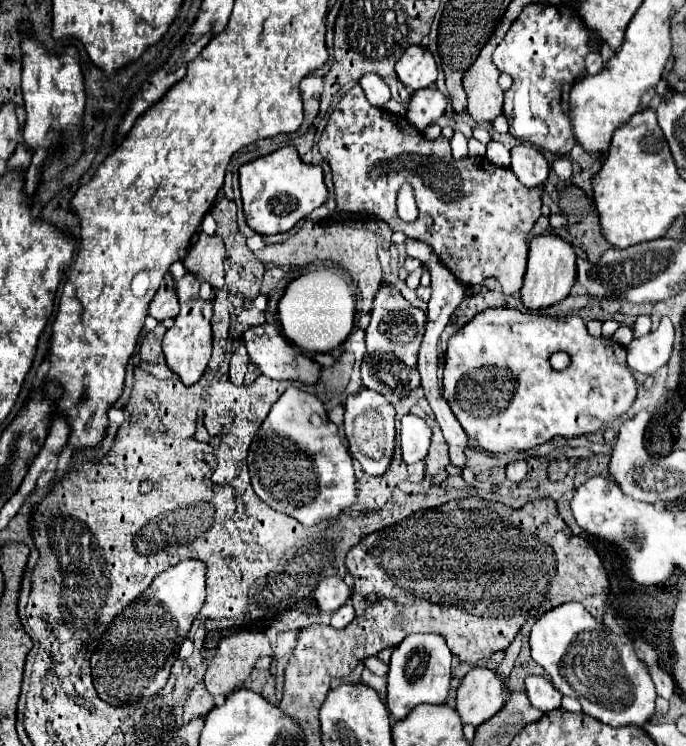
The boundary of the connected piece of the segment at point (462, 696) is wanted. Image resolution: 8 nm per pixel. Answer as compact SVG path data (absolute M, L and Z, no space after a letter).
M473 668L457 688L455 710L463 724L479 726L507 702L503 680L489 668Z

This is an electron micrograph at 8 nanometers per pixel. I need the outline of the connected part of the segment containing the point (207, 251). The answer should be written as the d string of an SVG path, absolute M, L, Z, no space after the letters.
M199 232L195 244L183 258L183 264L199 280L207 280L213 288L221 288L225 278L223 260L225 260L223 240L219 236L209 236L205 232Z

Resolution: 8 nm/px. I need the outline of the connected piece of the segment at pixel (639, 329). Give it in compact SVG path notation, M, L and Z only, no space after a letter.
M639 316L635 320L635 324L631 326L631 330L633 330L633 338L645 336L647 332L651 332L651 318L649 316Z

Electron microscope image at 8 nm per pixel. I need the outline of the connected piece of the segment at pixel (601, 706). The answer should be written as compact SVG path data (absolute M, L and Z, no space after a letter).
M561 604L539 620L529 634L531 658L551 676L563 696L577 698L583 712L609 726L643 726L655 714L655 686L647 664L635 656L633 642L601 626L581 604Z

